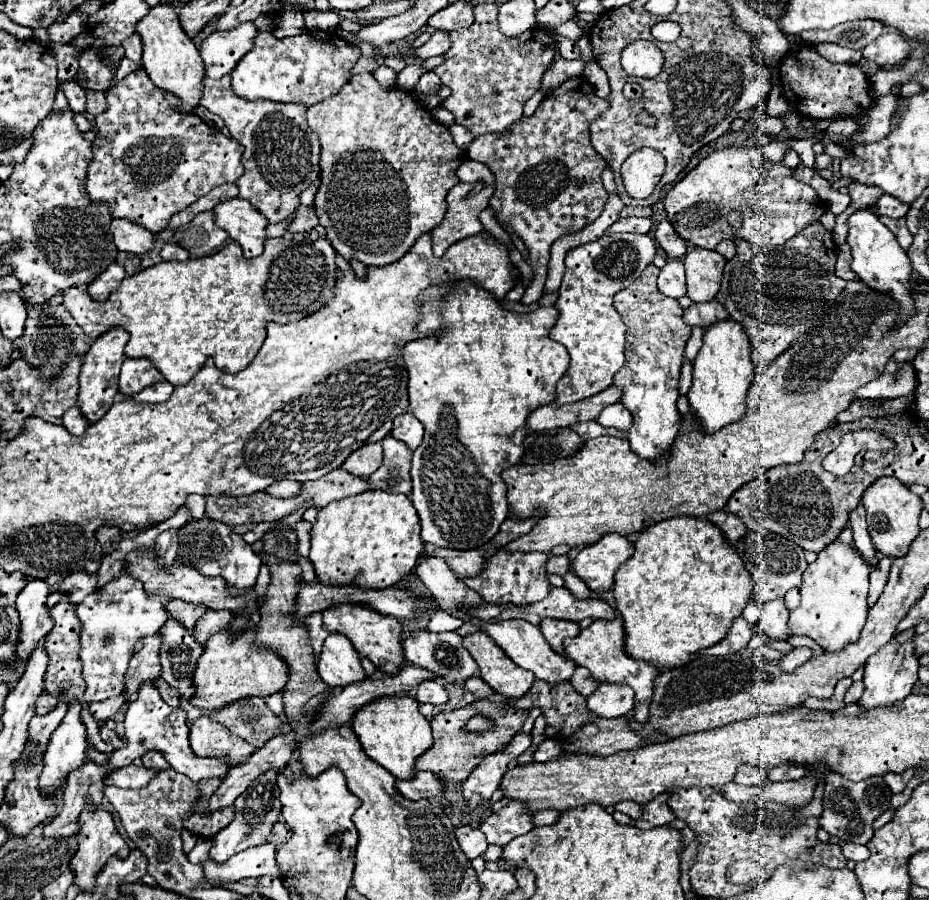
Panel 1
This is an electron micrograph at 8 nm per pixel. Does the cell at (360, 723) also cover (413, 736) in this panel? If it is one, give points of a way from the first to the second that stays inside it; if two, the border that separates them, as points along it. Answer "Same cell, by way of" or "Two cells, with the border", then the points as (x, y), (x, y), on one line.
Same cell, by way of (392, 730)

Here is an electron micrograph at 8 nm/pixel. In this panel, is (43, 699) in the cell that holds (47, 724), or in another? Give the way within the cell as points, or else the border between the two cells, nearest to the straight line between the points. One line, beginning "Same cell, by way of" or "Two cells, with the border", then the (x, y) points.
Two cells, with the border (36, 714), (43, 716), (48, 712), (54, 711), (57, 708), (59, 699)

